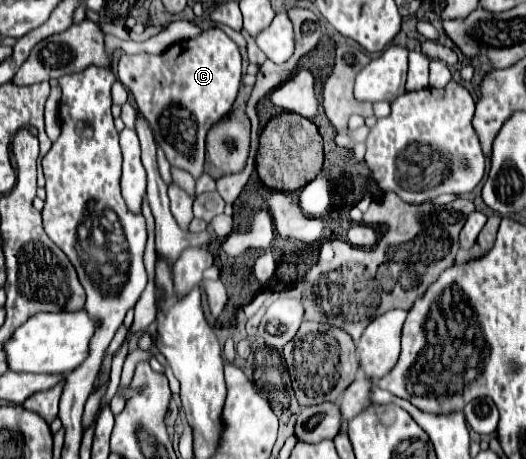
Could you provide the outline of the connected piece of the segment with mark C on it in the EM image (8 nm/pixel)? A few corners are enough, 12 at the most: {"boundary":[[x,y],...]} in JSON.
{"boundary":[[209,28],[159,56],[125,54],[133,92],[173,166],[203,172],[231,110],[241,52]]}

